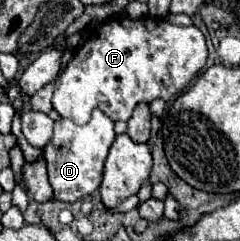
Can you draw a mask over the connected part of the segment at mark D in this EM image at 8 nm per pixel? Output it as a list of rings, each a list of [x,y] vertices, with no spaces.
[[[93,110],[91,120],[83,126],[75,124],[69,118],[61,118],[55,122],[53,136],[45,146],[45,160],[47,160],[49,184],[57,200],[77,202],[91,196],[101,186],[103,162],[107,158],[107,152],[113,140],[115,140],[113,120],[101,110]]]

